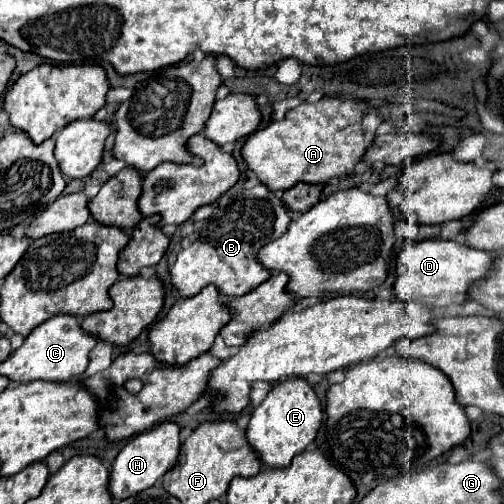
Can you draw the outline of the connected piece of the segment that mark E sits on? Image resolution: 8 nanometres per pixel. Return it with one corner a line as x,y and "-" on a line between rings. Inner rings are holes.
291,378
273,386
267,398
253,408
251,420
245,428
245,438
265,466
283,468
289,466
293,456
303,452
315,440
321,420
323,410
313,388
303,378

